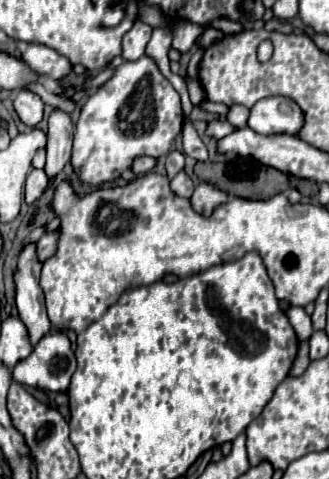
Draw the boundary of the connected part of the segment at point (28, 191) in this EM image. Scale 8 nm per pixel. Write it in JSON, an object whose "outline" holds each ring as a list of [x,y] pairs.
{"outline":[[[32,170],[26,178],[26,186],[24,186],[24,202],[30,206],[34,204],[46,190],[48,186],[48,178],[44,174],[44,170]]]}

